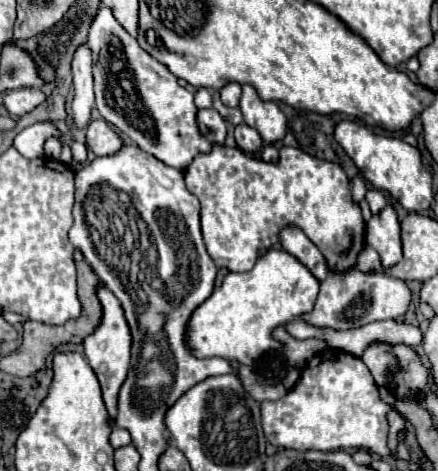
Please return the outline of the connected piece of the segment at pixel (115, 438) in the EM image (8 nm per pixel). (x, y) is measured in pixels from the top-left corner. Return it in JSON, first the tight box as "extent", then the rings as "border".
{"extent":[110,426,132,448],"border":[[[114,426],[114,428],[112,428],[112,434],[110,434],[110,444],[112,444],[114,448],[128,446],[128,444],[132,444],[132,438],[130,438],[130,434],[128,434],[126,430]]]}

